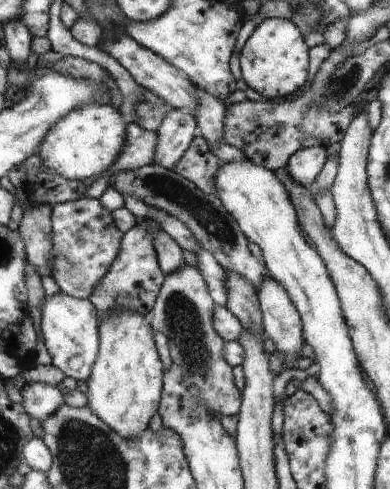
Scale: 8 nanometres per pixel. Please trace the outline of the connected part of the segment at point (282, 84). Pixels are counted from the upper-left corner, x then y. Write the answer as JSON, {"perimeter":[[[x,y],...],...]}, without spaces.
{"perimeter":[[[265,18],[245,42],[240,56],[244,82],[268,101],[285,100],[308,82],[308,46],[290,19]]]}

